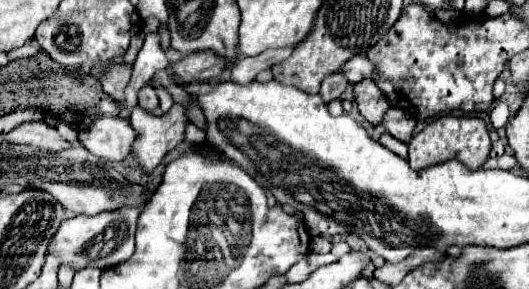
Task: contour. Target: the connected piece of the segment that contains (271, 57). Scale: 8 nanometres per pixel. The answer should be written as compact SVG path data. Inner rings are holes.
M283 47L283 49L269 49L269 51L263 51L261 55L255 55L255 57L239 57L237 65L231 69L231 79L237 81L237 83L249 83L257 77L259 71L263 69L269 69L285 59L289 59L289 55L293 53L295 47Z

